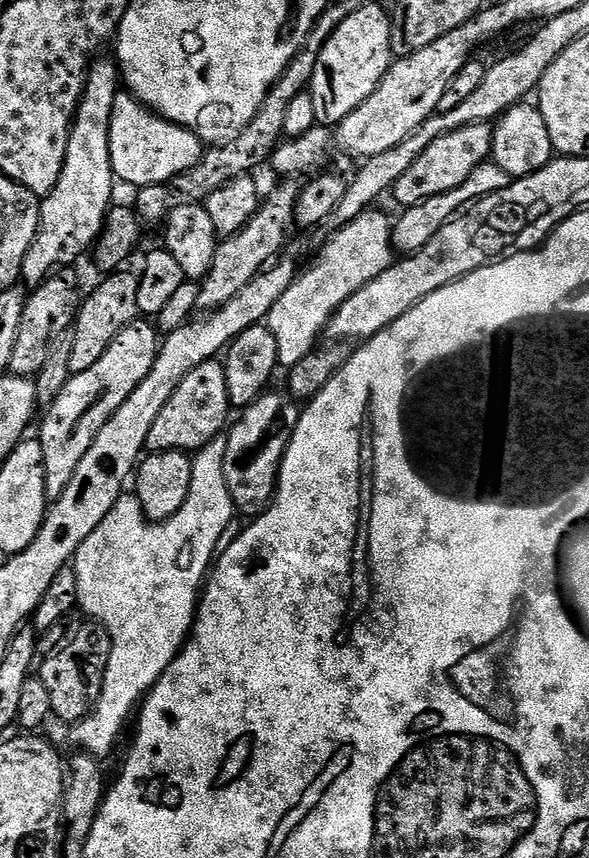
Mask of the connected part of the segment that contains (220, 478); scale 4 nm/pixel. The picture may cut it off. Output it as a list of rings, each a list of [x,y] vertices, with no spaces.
[[[218,435],[195,453],[190,494],[186,494],[182,510],[178,510],[178,514],[174,514],[169,520],[153,522],[147,519],[140,499],[134,494],[125,494],[120,497],[114,510],[110,510],[110,514],[102,518],[102,523],[96,527],[94,534],[90,534],[90,538],[86,538],[82,546],[78,546],[74,557],[78,578],[78,604],[81,609],[84,607],[85,617],[91,618],[108,631],[112,639],[112,649],[110,662],[106,666],[102,694],[92,715],[77,720],[67,731],[72,739],[73,749],[90,754],[96,760],[107,761],[106,758],[111,754],[116,739],[123,734],[124,727],[128,724],[128,715],[137,711],[138,705],[158,682],[160,675],[182,651],[184,642],[192,631],[192,621],[196,618],[202,585],[221,547],[220,539],[223,538],[232,516],[234,517],[234,505],[224,473],[227,449],[227,439]]]

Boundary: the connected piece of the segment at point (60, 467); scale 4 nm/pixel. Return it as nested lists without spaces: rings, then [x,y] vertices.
[[[138,318],[120,331],[118,338],[110,342],[110,350],[106,350],[106,354],[102,354],[102,358],[98,358],[90,370],[73,372],[66,386],[62,386],[62,394],[58,394],[58,398],[54,398],[52,405],[43,413],[44,421],[43,416],[39,421],[38,439],[42,446],[49,501],[57,500],[62,490],[66,490],[74,470],[78,470],[78,462],[82,462],[86,450],[90,450],[94,438],[98,438],[98,430],[110,422],[110,414],[114,414],[114,410],[118,410],[118,406],[122,406],[122,402],[134,394],[138,382],[150,374],[157,351],[157,325]]]

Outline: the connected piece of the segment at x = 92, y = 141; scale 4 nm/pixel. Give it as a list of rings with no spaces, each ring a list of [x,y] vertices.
[[[97,58],[88,68],[88,77],[76,116],[72,120],[66,162],[58,186],[40,202],[38,234],[22,262],[20,280],[29,289],[37,288],[63,264],[72,264],[84,251],[91,249],[100,237],[104,220],[113,203],[112,163],[110,162],[110,114],[117,94],[122,91],[120,65],[115,59]]]

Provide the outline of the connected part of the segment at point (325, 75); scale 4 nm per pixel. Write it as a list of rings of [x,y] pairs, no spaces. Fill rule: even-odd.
[[[369,2],[346,18],[334,30],[334,34],[322,46],[318,54],[318,66],[314,66],[314,78],[310,91],[314,98],[314,114],[324,126],[335,126],[348,117],[382,82],[394,59],[394,20],[382,5]]]

